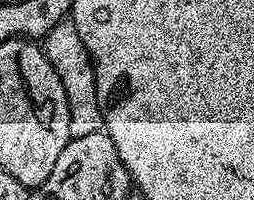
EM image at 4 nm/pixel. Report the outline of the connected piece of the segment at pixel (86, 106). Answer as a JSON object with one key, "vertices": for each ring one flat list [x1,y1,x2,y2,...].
{"vertices":[[72,18,60,19,43,37,43,46,47,61,51,61,55,73,59,73,59,81,63,81,63,93,67,93,69,138,87,137,87,133,102,130,105,118,99,105,101,96,95,89,93,58,89,56,87,45,83,45,83,37,79,37,79,29,75,29]]}

